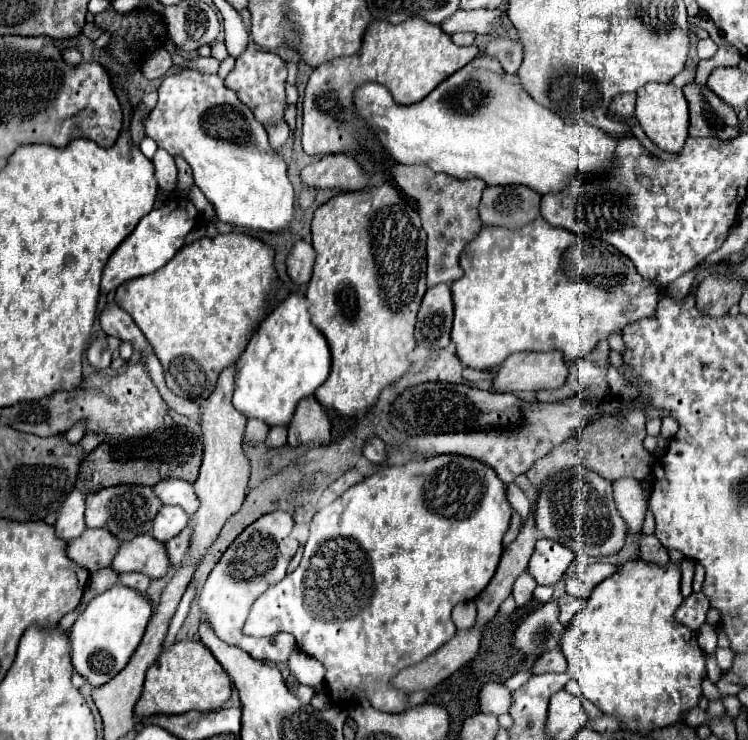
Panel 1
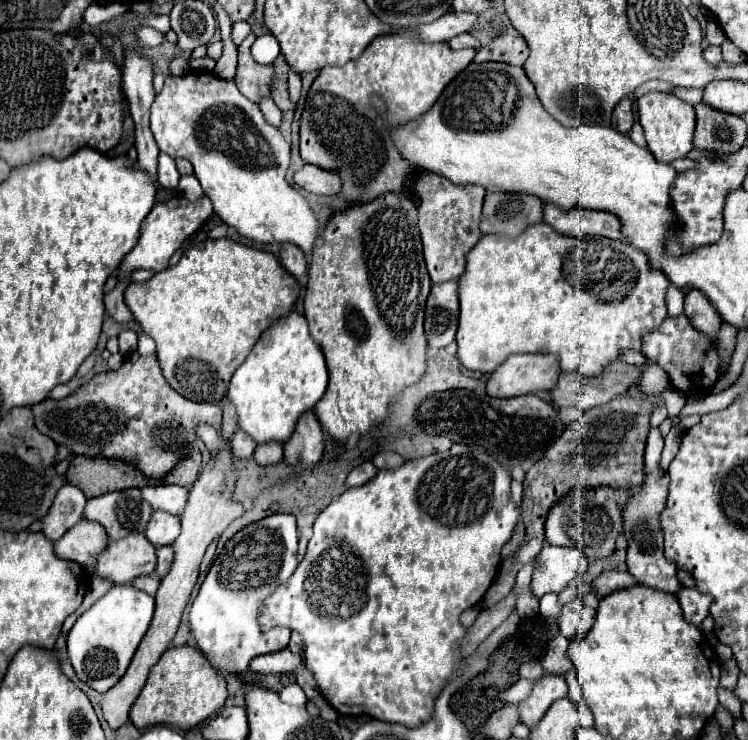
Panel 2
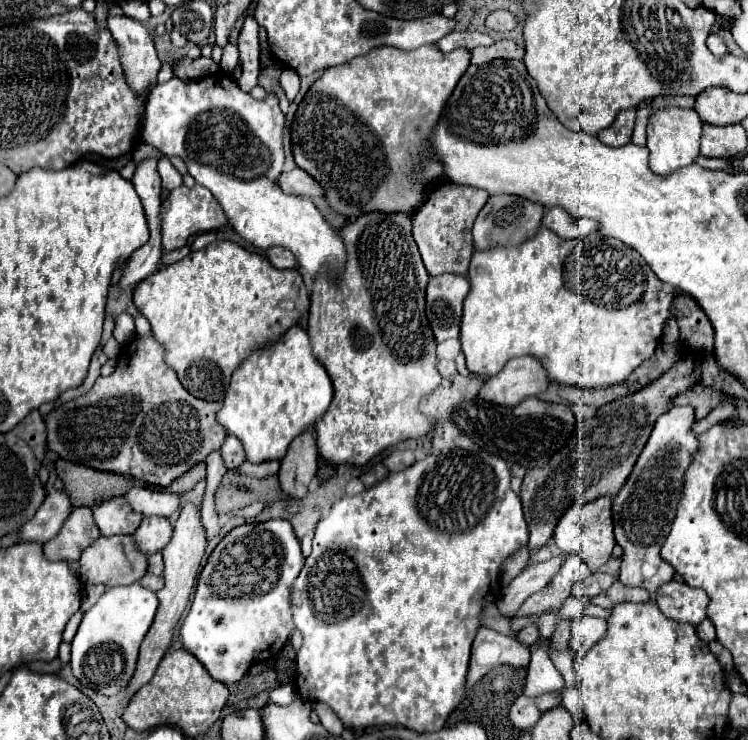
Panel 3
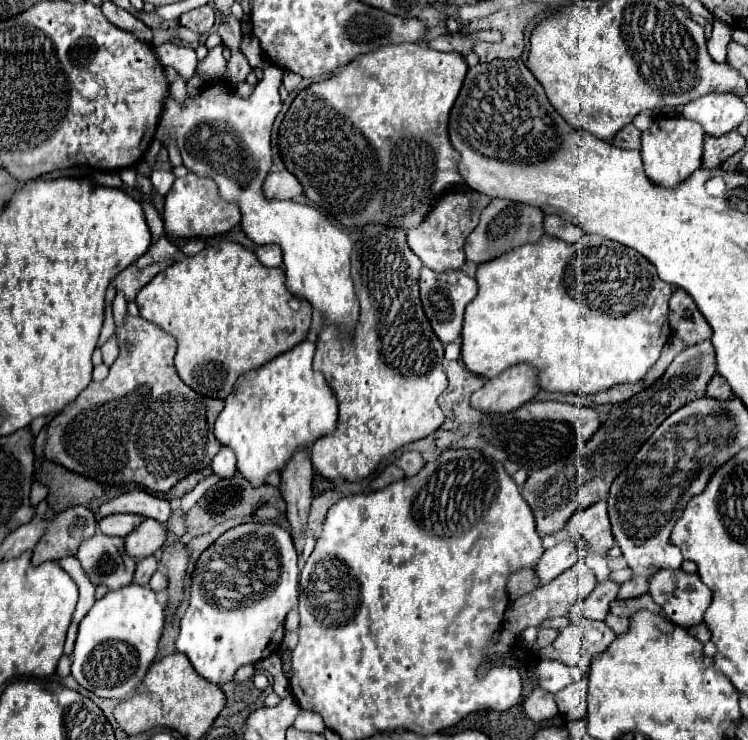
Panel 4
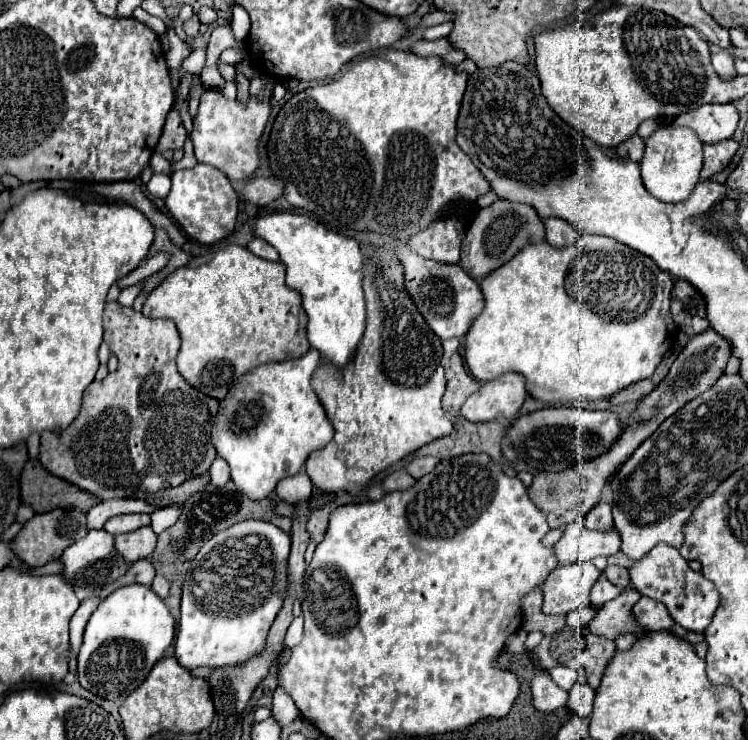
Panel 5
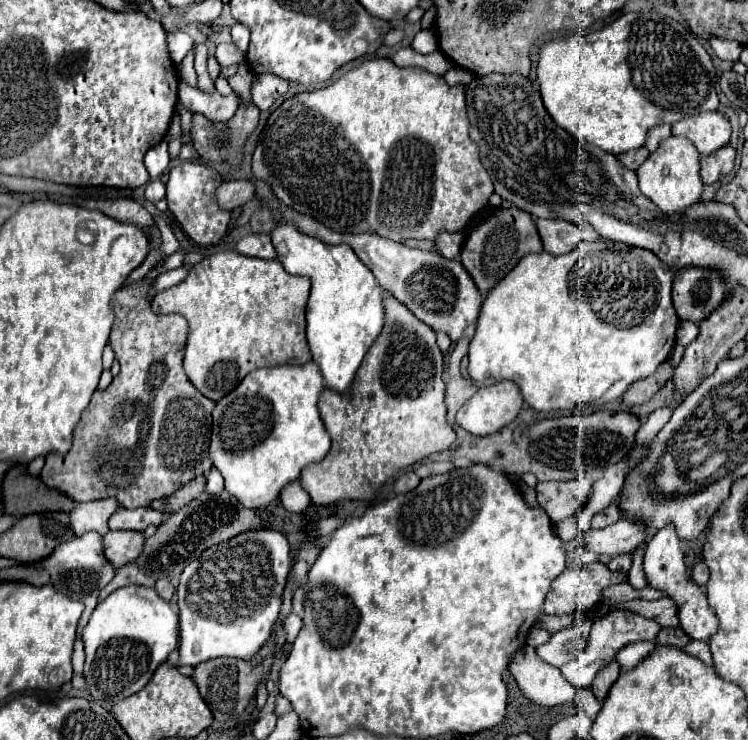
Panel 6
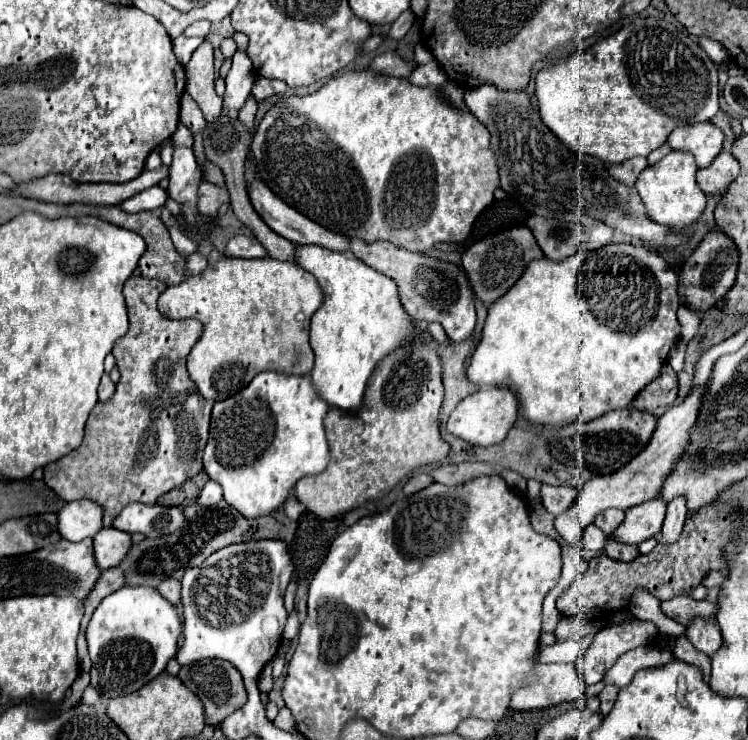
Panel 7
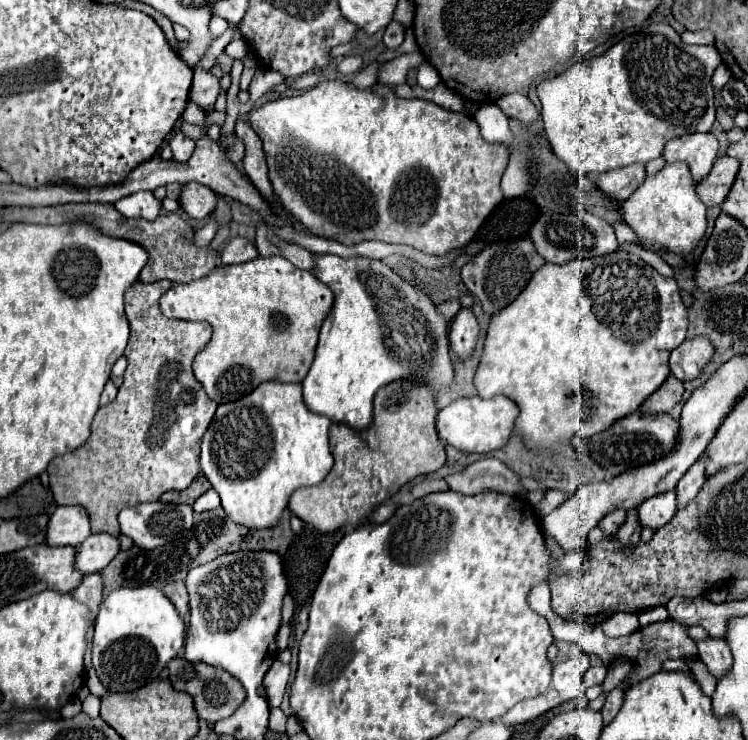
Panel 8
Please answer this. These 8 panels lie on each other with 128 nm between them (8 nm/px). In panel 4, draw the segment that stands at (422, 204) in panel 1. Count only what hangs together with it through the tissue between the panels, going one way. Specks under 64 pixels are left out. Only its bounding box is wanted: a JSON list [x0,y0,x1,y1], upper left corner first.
[408,192,490,272]

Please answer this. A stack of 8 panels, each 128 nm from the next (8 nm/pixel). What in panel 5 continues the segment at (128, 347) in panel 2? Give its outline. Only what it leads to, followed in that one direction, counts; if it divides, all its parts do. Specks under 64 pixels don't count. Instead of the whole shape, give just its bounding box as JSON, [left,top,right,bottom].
[118,282,140,306]

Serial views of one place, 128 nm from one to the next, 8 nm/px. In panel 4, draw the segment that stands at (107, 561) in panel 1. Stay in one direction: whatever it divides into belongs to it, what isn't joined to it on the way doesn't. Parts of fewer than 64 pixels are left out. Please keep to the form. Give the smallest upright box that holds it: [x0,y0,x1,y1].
[32,506,98,564]

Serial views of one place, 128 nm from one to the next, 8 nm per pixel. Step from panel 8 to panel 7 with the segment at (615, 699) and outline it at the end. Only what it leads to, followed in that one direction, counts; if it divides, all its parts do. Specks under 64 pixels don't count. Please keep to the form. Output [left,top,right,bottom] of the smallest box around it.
[598,684,618,714]

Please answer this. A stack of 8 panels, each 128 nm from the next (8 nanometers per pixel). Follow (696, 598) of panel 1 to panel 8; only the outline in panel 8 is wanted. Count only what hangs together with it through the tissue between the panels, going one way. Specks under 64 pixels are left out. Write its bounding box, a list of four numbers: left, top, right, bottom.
[676,462,732,678]

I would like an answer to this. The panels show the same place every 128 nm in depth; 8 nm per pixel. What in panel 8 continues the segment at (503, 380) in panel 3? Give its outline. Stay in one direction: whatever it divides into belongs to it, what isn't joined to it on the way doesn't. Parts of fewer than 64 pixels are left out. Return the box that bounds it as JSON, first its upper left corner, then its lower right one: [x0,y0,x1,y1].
[438,396,518,454]

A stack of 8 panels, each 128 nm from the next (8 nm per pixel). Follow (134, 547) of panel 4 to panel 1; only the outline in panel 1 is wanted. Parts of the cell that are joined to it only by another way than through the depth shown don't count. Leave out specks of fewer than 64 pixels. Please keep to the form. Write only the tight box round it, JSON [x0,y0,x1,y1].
[152,506,190,542]

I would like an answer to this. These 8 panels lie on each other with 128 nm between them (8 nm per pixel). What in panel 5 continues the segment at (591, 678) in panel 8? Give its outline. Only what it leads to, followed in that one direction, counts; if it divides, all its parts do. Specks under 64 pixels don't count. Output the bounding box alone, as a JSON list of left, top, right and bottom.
[548,588,644,690]

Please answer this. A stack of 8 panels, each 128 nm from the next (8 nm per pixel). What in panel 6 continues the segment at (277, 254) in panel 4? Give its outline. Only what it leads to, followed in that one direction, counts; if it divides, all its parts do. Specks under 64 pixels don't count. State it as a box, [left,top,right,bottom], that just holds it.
[236,234,276,260]

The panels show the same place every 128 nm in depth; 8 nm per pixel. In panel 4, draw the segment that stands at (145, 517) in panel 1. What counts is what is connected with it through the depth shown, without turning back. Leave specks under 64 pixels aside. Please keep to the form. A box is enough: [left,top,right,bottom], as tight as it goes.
[98,514,144,536]

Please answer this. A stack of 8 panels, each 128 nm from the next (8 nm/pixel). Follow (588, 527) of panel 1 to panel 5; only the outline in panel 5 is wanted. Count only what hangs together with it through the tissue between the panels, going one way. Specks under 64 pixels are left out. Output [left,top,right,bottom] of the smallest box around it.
[584,502,624,606]

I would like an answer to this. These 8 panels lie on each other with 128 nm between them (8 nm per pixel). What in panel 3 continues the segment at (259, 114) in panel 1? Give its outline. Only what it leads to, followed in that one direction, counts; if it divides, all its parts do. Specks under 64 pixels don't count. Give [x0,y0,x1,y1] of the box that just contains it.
[238,16,260,92]

